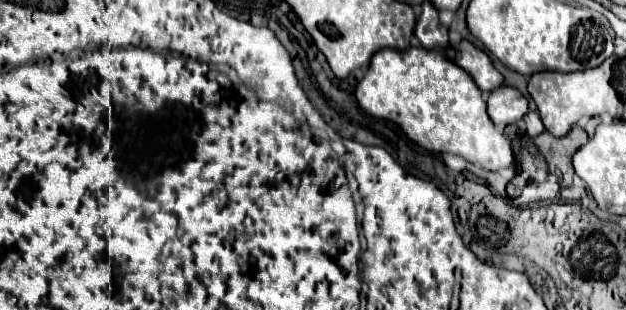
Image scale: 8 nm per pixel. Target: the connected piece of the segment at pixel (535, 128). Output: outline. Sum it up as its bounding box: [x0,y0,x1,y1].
[524,113,544,137]

